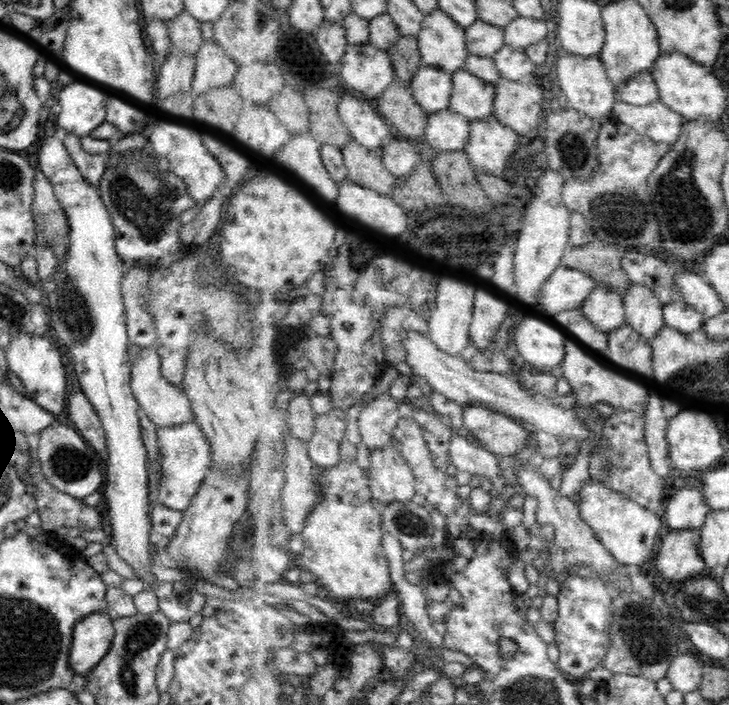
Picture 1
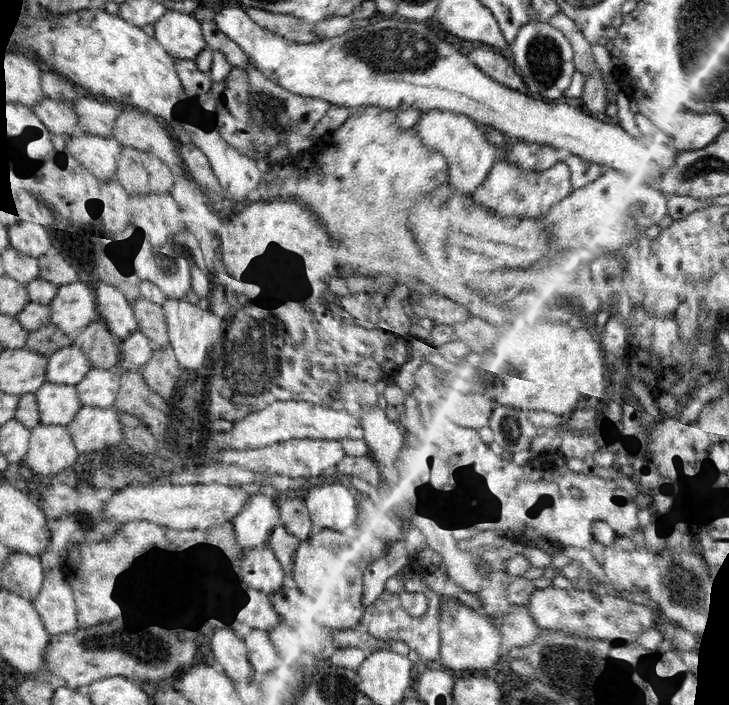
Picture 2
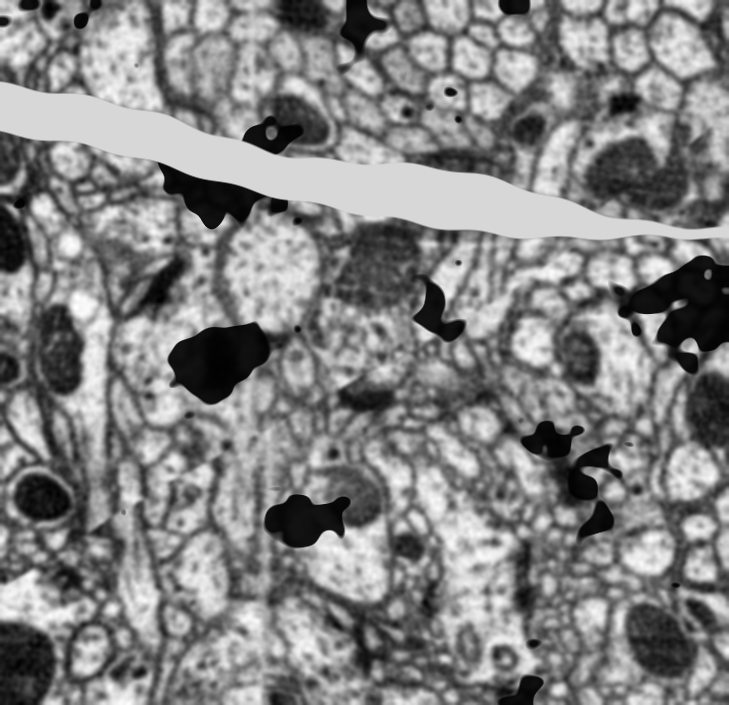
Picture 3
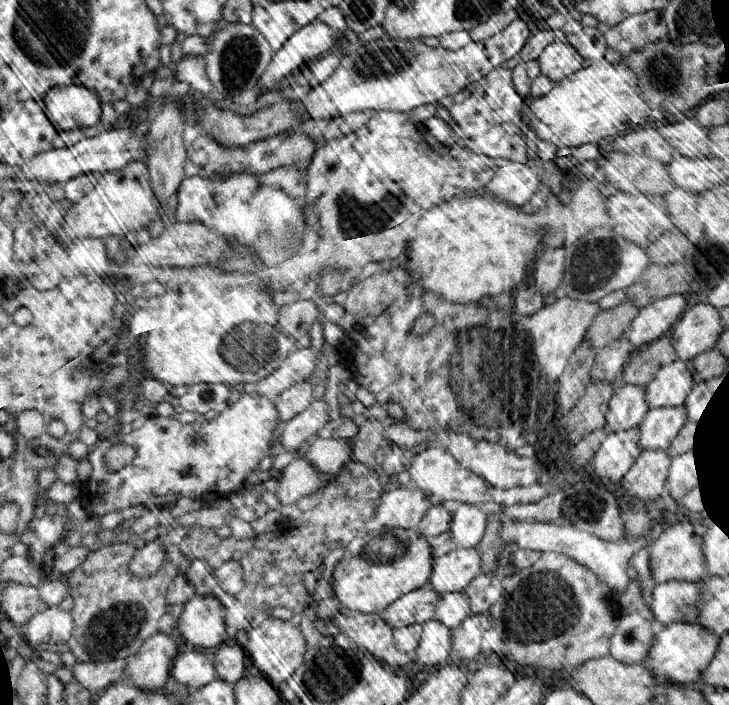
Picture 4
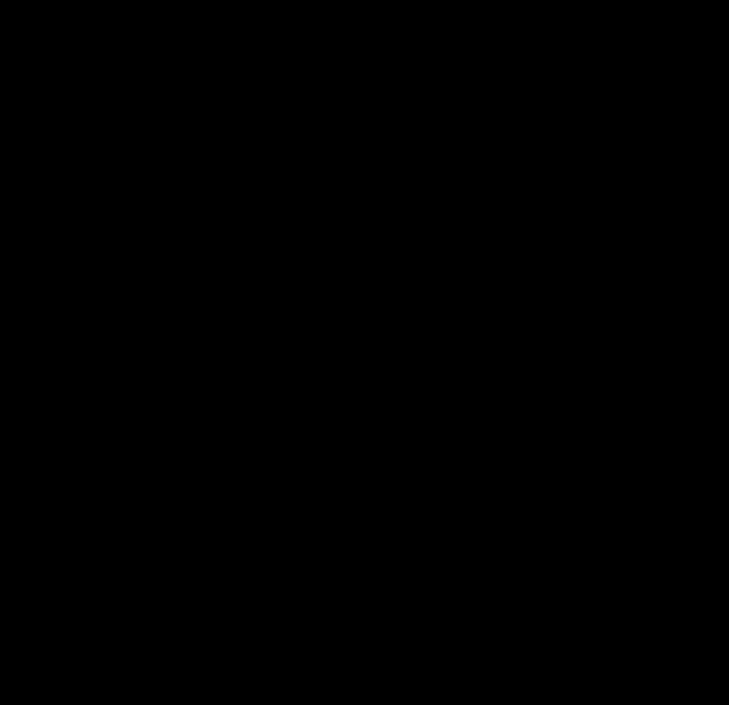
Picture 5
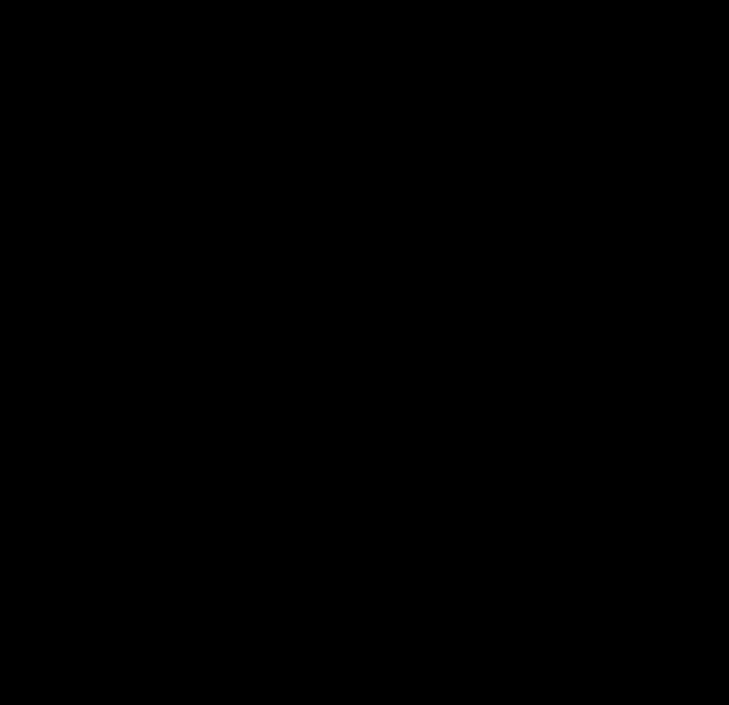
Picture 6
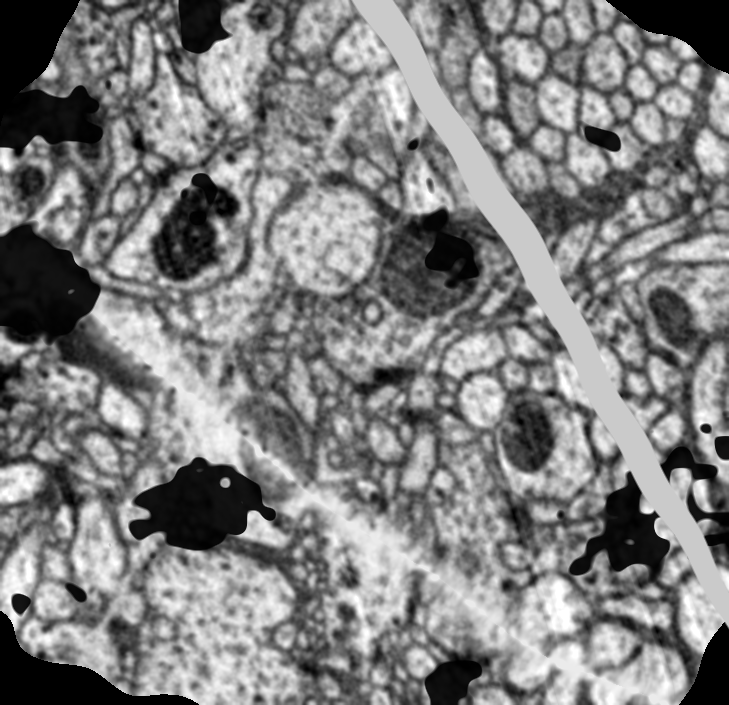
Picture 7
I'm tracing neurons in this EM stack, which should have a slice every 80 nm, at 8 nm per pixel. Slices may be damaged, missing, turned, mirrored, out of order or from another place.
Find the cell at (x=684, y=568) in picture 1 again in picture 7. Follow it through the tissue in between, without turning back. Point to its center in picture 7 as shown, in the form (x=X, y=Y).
(x=565, y=690)

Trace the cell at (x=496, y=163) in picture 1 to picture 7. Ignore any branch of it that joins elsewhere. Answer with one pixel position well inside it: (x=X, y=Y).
(x=589, y=164)

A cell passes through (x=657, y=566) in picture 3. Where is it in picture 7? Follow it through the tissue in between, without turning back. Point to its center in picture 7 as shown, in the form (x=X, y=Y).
(x=532, y=669)

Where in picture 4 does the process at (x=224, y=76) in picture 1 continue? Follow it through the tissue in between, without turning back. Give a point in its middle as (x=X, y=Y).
(x=691, y=174)

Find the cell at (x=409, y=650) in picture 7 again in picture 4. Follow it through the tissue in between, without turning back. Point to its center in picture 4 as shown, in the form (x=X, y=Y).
(x=145, y=563)

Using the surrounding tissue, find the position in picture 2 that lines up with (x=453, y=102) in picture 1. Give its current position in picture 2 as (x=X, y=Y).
(x=73, y=391)

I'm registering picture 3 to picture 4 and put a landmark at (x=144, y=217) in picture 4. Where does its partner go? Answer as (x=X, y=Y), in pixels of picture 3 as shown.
(x=207, y=564)

